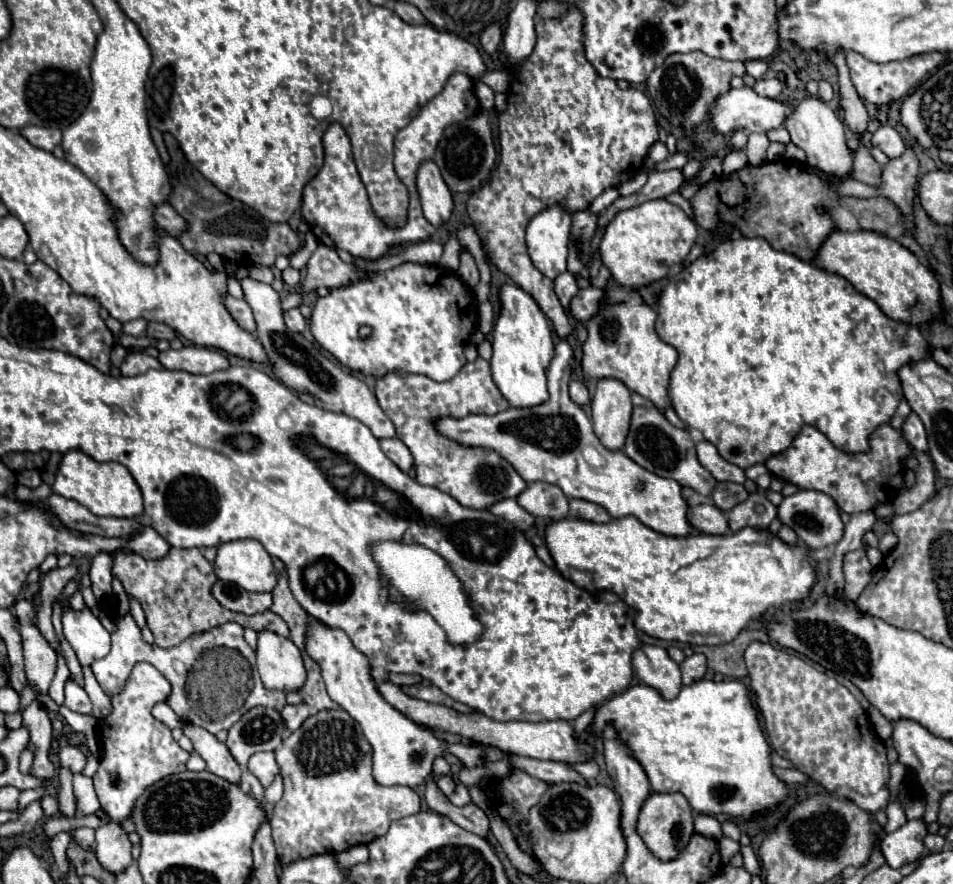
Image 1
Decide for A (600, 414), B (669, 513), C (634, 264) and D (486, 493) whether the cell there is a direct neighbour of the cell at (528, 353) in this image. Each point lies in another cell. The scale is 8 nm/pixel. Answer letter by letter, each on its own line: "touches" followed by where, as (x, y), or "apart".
A: apart
B: touches (535, 405)
C: apart
D: touches (497, 386)

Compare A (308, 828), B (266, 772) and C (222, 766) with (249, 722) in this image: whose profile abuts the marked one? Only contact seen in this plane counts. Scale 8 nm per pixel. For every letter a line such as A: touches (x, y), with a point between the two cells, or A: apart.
A: touches (282, 741)
B: touches (258, 752)
C: touches (232, 755)

